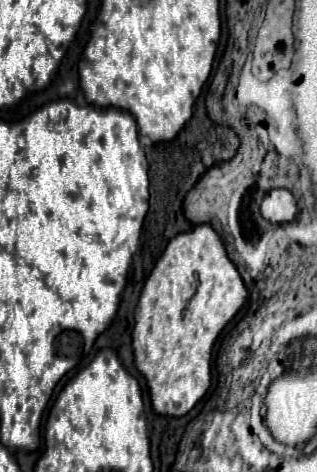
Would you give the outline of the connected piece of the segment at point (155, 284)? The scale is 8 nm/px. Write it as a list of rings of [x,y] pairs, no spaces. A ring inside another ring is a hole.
[[[199,224],[169,240],[163,256],[149,274],[135,308],[133,354],[137,370],[147,378],[151,402],[157,414],[185,416],[207,392],[211,382],[211,350],[223,326],[247,300],[247,288],[229,260],[225,246],[211,224]]]

